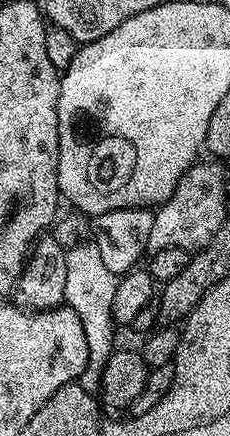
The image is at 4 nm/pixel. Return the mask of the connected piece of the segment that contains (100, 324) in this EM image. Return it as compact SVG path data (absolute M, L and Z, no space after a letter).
M80 242L69 247L66 252L66 283L64 300L68 308L82 320L83 332L87 342L87 366L78 379L86 391L99 393L102 372L106 362L116 349L114 330L116 323L113 316L113 300L116 294L118 276L106 267L94 242Z

